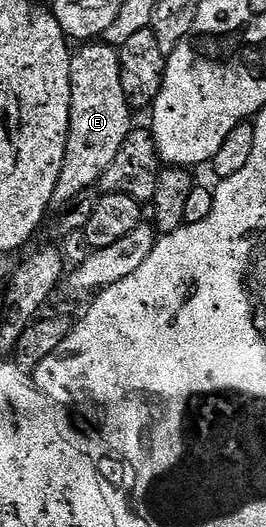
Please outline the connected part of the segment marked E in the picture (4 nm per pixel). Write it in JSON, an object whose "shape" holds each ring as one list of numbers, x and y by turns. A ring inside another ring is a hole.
{"shape":[[84,43,79,48,72,53,70,123,66,155,62,159,62,171,52,196,52,205,56,207,66,204,74,199,74,195,93,188,99,182,100,176,106,167,110,167,110,163,114,163,114,155,118,155,122,143,134,128,134,113,122,91,119,52,107,43]]}

